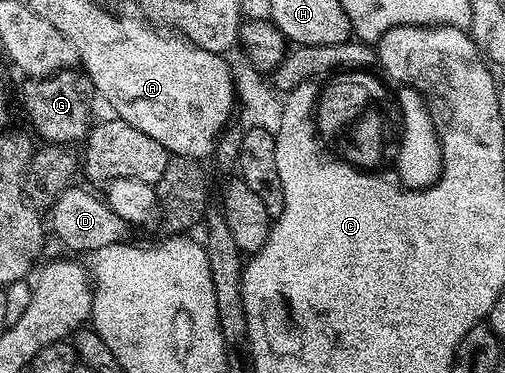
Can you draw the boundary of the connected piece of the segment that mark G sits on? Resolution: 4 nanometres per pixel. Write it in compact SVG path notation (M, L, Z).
M77 67L61 69L50 77L30 77L22 82L21 101L29 112L29 121L33 124L34 131L42 137L42 142L55 145L84 142L94 120L93 101L95 102L94 87L84 71Z

